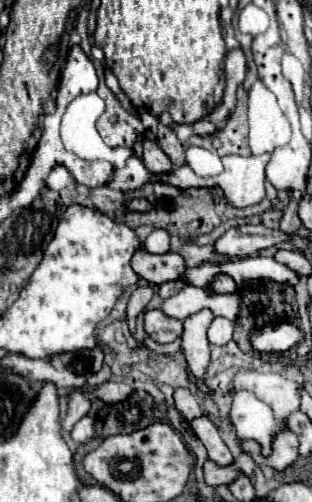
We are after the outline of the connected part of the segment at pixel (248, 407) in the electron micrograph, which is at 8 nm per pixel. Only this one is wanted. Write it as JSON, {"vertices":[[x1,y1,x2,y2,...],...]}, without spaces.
{"vertices":[[239,390,233,394,231,422,235,426,237,438,255,440,261,446,261,454,269,456,273,452,273,438,287,428,283,420,273,416,273,410,265,406,253,392]]}

